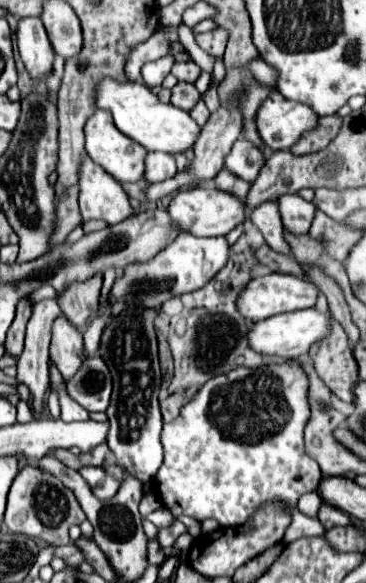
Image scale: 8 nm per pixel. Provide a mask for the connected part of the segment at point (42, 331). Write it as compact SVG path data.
M57 297L53 299L43 299L43 301L37 301L33 305L33 315L27 323L27 337L25 337L25 349L19 357L19 363L17 363L17 379L19 383L27 385L29 391L31 391L31 409L35 415L41 415L43 413L43 401L45 401L45 393L49 391L49 343L51 343L51 327L53 327L53 321L61 315L61 309L59 309L59 303L57 303Z

